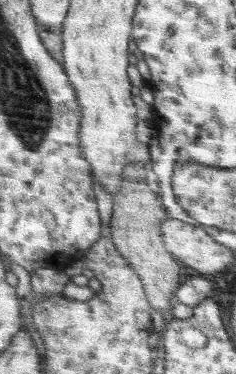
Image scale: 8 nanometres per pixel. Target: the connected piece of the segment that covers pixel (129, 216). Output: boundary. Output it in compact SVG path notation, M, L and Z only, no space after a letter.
M132 163L127 166L124 188L115 196L111 228L119 251L143 278L151 305L162 314L166 310L173 310L177 293L187 276L182 273L184 263L167 249L164 242L163 224L170 220L170 214L160 194L152 192L148 186L146 176L148 172L143 164Z

